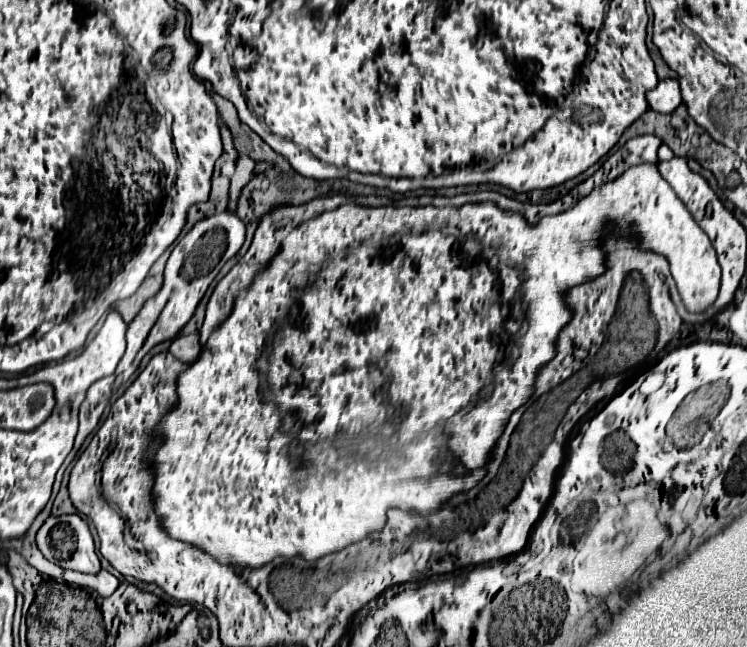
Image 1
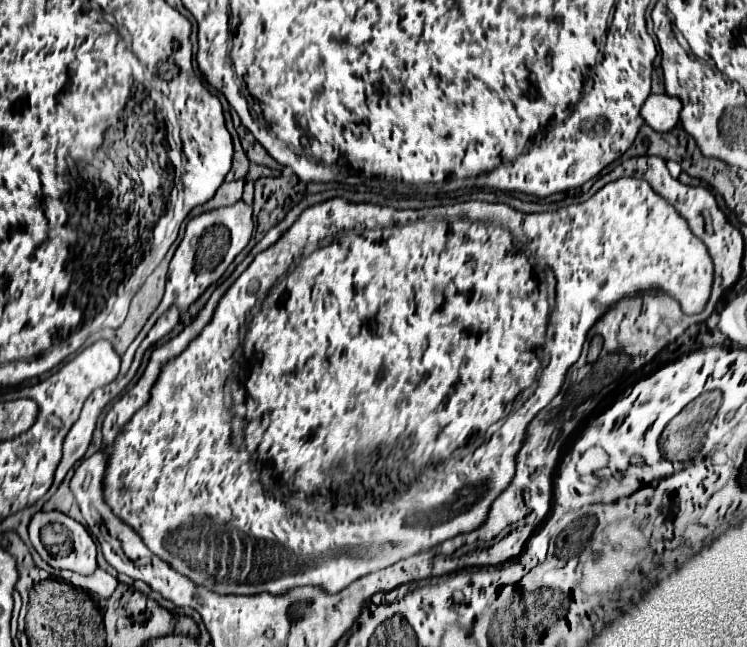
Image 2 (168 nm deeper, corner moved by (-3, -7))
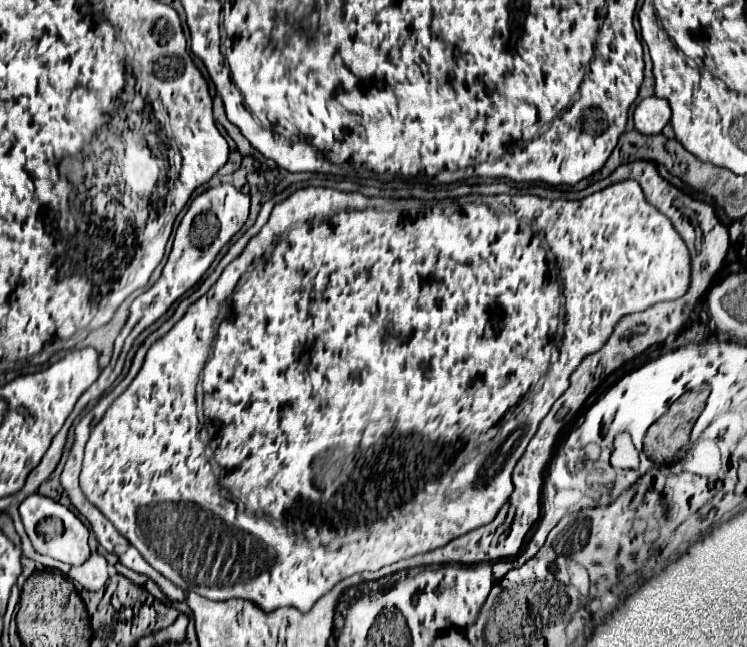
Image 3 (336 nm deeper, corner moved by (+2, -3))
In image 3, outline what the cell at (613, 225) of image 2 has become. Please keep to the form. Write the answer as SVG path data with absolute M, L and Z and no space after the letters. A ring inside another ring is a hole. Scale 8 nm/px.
M624 180L624 182L618 182L618 184L612 184L612 186L608 186L608 188L604 188L604 190L598 190L598 192L594 192L594 194L590 194L590 196L586 196L586 198L582 198L582 200L542 200L542 198L536 198L536 196L506 196L506 194L502 194L502 196L462 196L462 198L454 198L454 200L452 200L452 198L446 198L446 200L432 200L432 202L426 202L426 200L416 200L416 198L406 198L406 200L386 200L386 202L384 202L384 198L369 198L369 197L368 197L368 198L367 198L367 197L366 197L366 196L362 196L362 194L348 194L348 192L338 192L338 190L332 190L332 188L304 188L304 190L296 190L296 192L294 192L294 194L292 194L292 196L290 196L290 198L288 198L288 200L284 200L284 202L280 202L280 204L276 204L276 206L274 206L274 210L272 210L272 216L270 216L270 220L268 220L268 224L266 224L266 226L264 226L264 228L262 228L262 230L260 230L260 232L258 232L258 234L256 234L256 236L254 236L254 238L252 238L252 240L250 240L250 242L248 242L248 246L246 246L246 248L244 248L244 252L242 252L242 254L240 254L240 256L238 256L238 258L236 258L236 260L234 260L234 262L232 262L232 264L230 264L230 266L228 266L228 268L226 268L226 270L224 270L224 272L222 272L222 276L220 276L220 278L218 278L218 282L216 282L216 284L214 284L214 286L212 286L212 288L210 288L210 290L208 290L208 292L206 292L206 294L204 294L204 296L202 296L202 298L200 298L200 300L196 300L196 302L194 302L194 304L192 304L192 306L190 306L190 308L188 308L188 312L186 312L186 314L184 314L184 318L182 318L182 320L180 320L180 322L178 322L178 324L176 324L176 326L174 326L174 328L172 328L172 330L170 330L170 332L168 332L168 334L166 334L166 336L164 336L164 338L160 338L160 340L158 340L158 342L156 342L156 344L154 344L154 346L152 346L152 348L150 348L150 350L148 350L148 354L146 354L146 360L144 360L144 366L142 366L142 370L140 370L140 372L138 372L138 376L136 376L136 378L134 378L134 382L132 382L132 384L130 384L130 386L128 386L128 390L126 390L126 392L124 392L124 394L122 394L122 396L120 396L120 398L118 398L118 400L116 400L116 402L114 402L114 404L112 404L112 406L110 406L110 408L108 408L108 412L106 412L106 414L104 414L104 418L102 418L102 420L100 420L100 422L98 422L98 424L96 424L96 426L94 426L94 428L92 428L92 434L90 434L90 440L88 440L88 442L86 442L86 454L84 454L84 456L88 456L88 458L84 458L84 464L82 464L82 474L80 474L80 486L82 486L82 492L84 492L84 494L86 494L86 498L88 498L88 500L90 500L90 502L92 502L92 504L94 504L94 506L96 506L96 508L98 508L98 510L100 510L100 512L102 512L102 514L104 514L104 516L106 516L106 518L110 518L110 522L112 522L112 524L114 524L114 526L115 526L115 528L116 528L116 529L117 529L117 530L118 530L118 532L122 532L122 536L124 536L124 538L126 538L126 540L128 540L128 542L130 542L130 544L132 544L132 546L136 546L136 548L138 548L138 552L140 552L140 554L142 554L142 556L144 556L144 558L146 558L146 562L148 562L148 564L150 564L150 566L154 566L154 568L156 568L156 570L158 570L158 572L160 572L160 574L162 574L162 576L166 576L166 578L168 578L168 580L170 580L170 582L174 582L174 584L176 584L176 586L178 586L178 588L184 588L184 590L194 590L194 592L198 592L198 594L200 594L200 596L204 596L204 598L208 598L208 600L228 600L228 598L246 598L246 600L252 600L252 602L256 602L256 604L258 604L258 606L260 606L260 608L264 608L264 610L274 610L274 608L280 608L280 606L296 606L296 608L298 608L298 610L304 610L304 612L308 612L308 610L310 610L310 608L312 608L312 606L314 606L314 604L316 604L316 600L318 600L318 598L320 598L320 596L324 596L324 594L326 594L326 592L330 592L330 590L332 590L332 588L334 588L334 586L336 586L336 584L338 584L338 582L340 582L340 580L344 580L344 578L346 578L346 576L352 576L352 574L360 574L360 572L364 572L364 570L380 570L380 568L382 568L382 566L388 566L388 564L394 564L394 562L398 562L398 560L400 560L400 558L408 558L408 556L410 556L410 550L424 550L424 552L430 552L430 550L436 550L436 548L440 548L440 546L444 546L444 544L448 544L448 542L450 542L450 540L454 540L454 538L458 538L458 536L462 536L462 534L466 534L466 532L470 532L470 530L474 530L474 528L480 528L480 526L486 526L486 524L488 524L488 522L492 522L492 518L494 518L494 516L496 516L496 514L498 514L498 510L500 510L500 506L502 506L502 504L504 504L504 502L508 502L508 498L510 498L510 494L512 494L512 470L514 470L514 466L516 466L516 462L518 462L518 460L520 460L520 456L522 456L522 454L524 454L524 450L526 450L526 446L528 446L528 442L530 442L530 438L532 438L532 436L534 436L534 432L536 432L536 430L538 430L538 424L540 424L540 420L542 420L542 418L544 418L544 416L546 416L546 414L548 414L548 410L550 410L550 408L552 408L552 404L554 404L554 402L556 402L556 400L558 400L558 398L560 398L560 396L562 396L562 394L564 394L564 390L566 390L566 388L568 388L568 378L570 378L570 374L572 374L572 370L574 370L574 368L576 368L576 366L578 366L578 364L580 364L580 362L582 362L582 358L584 358L584 356L588 356L588 354L592 354L592 352L596 352L596 350L600 350L600 348L602 348L602 344L604 344L604 342L606 342L606 340L608 340L608 336L610 336L610 334L612 334L612 330L614 330L614 324L616 324L616 322L618 322L618 318L622 318L622 316L624 316L624 314L632 314L632 312L642 312L642 310L646 310L646 308L648 308L648 306L652 306L652 304L658 304L658 302L664 302L664 300L678 300L678 298L682 298L682 296L684 296L684 294L686 294L686 292L688 292L688 288L690 288L690 282L692 282L692 260L690 260L690 252L688 252L688 246L686 246L686 242L682 242L682 238L680 238L680 234L678 234L678 232L676 232L676 230L674 230L674 226L672 226L672 222L670 222L670 220L668 220L668 218L666 218L666 216L664 216L664 214L660 214L660 210L656 210L656 208L654 208L654 206L652 206L652 204L650 204L650 202L648 202L648 200L646 200L646 198L644 198L644 192L642 192L642 188L640 188L640 184L638 184L638 182L636 182L636 180ZM322 214L332 214L332 218L330 218L330 220L326 220L326 222L322 222ZM564 220L566 220L566 222L564 222ZM294 226L296 226L296 230L292 230L292 232L296 232L296 236L300 236L300 242L292 242L292 240L290 240L290 244L288 244L288 238L294 238L294 236L292 236L292 234L286 234L286 236L284 236L284 238L280 238L280 234L284 234L284 232L290 232L290 228L294 228ZM408 232L410 232L410 234L408 234ZM544 234L546 234L546 242L548 242L548 246L550 246L550 250L552 250L552 254L554 254L554 256L556 256L556 260L558 260L558 266L560 266L560 276L562 276L562 284L564 284L564 298L566 298L566 324L564 324L564 334L562 334L562 340L560 340L560 344L558 344L558 354L560 354L560 356L558 356L558 360L556 360L556 362L554 362L554 364L550 364L550 366L548 366L548 362L550 362L550 352L552 352L552 346L554 346L554 334L556 334L556 328L558 328L558 322L560 322L560 288L558 288L558 284L556 284L556 278L554 278L554 270L552 270L552 264L550 264L550 262L548 262L548 258L546 258L546 244L544 244ZM278 238L280 238L280 242L278 242L278 244L276 244L276 246L274 246L274 248L272 248L272 250L270 250L270 252L268 252L268 254L266 254L266 256L264 256L264 260L258 260L258 262L264 262L264 269L263 269L263 270L260 270L260 274L259 274L259 270L253 270L253 271L252 271L252 266L250 266L250 264L252 264L252 262L254 262L254 260L256 260L256 256L260 256L260 254L264 254L264 252L266 252L266 250L268 250L268 248L270 248L270 246L272 246L272 244L274 244L274 240L278 240ZM288 246L290 246L290 248L288 248ZM356 264L358 264L358 266L356 266ZM248 266L250 266L250 268L248 268ZM246 270L248 270L248 272L250 272L250 275L249 275L249 276L246 276L246 274L244 274L244 272L246 272ZM242 274L244 274L244 278L242 278L242 280L240 280L240 276L242 276ZM238 280L240 280L240 286L236 286L236 284L238 284ZM234 288L236 288L236 290L234 290ZM228 294L230 294L230 296L228 296ZM226 296L228 296L228 300L226 300ZM224 300L226 300L226 302L224 302ZM440 300L442 300L442 302L440 302ZM222 302L224 302L224 306L222 306L222 312L220 312L220 304L222 304ZM262 310L266 310L266 312L264 312L264 314L266 314L266 316L264 316L264 318L262 318L262 316L260 316L260 314L262 314ZM270 310L272 310L272 316L268 316L268 314L270 314ZM306 310L308 310L308 312L306 312ZM274 312L276 312L276 316L274 316ZM218 314L220 314L220 324L218 324L218 330L216 330L216 320L218 320ZM214 334L216 334L216 340L214 340ZM272 342L274 342L274 344L272 344ZM212 346L214 346L214 350L212 350ZM210 354L212 354L212 356L210 356ZM208 358L210 358L210 360L208 360ZM206 362L208 362L208 366L206 366ZM204 366L206 366L206 368L204 368ZM546 368L548 368L548 370L546 370ZM202 372L204 372L204 373L203 373L203 382L202 382L202 388L203 388L203 391L204 391L204 414L206 414L206 416L212 416L212 420L214 420L214 426L216 426L216 428L218 428L218 432L216 432L216 440L218 440L218 448L216 448L216 456L214 456L214 458L216 458L216 462L218 462L218 464L220 464L220 466L222 466L222 470L224 470L224 474L220 474L220 484L222 484L222 486L220 486L220 484L218 484L218 482L216 482L216 480L214 480L214 478L212 478L212 468L210 468L210 462L208 462L208 458L206 458L206 454L204 454L204 450L205 450L205 447L206 447L206 444L205 444L205 443L204 443L204 442L202 442L202 440L200 440L200 420L198 420L198 414L197 414L197 410L196 410L196 407L197 407L197 405L196 405L196 399L197 399L197 395L196 395L196 384L198 384L198 382L200 382L200 378L202 378ZM544 372L546 372L546 374L544 374ZM542 374L544 374L544 376L542 376ZM540 376L542 376L542 378L544 378L544 382L542 382L542 388L540 388L540 390L538 390L538 392L536 392L536 404L522 404L522 406L518 406L518 405L519 405L519 404L518 404L518 402L521 402L521 401L523 401L523 399L524 399L524 397L525 397L525 395L526 395L526 393L527 393L527 392L528 392L528 390L530 390L530 388L532 388L532 386L534 386L534 384L536 384L536 378L540 378ZM280 396L282 396L282 398L280 398ZM510 404L511 404L511 406L510 406ZM514 404L515 404L515 405L514 405ZM510 408L512 408L512 410L510 410L510 414L506 414L506 413L507 413L507 411L508 411L508 410L509 410L509 409L510 409ZM505 414L506 414L506 420L504 420L504 417L503 417L503 416L504 416L504 415L505 415ZM500 418L502 418L502 420L500 420ZM368 422L372 422L372 424L368 424ZM502 422L504 422L504 430L502 430L502 432L498 432L498 430L500 430L500 426L502 426ZM364 430L366 430L366 434L368 434L368 436L370 436L370 438L372 438L372 440L368 440L368 444L364 444L364 446L360 446L360 434L364 434ZM496 432L498 432L498 434L496 434ZM494 436L496 436L496 438L494 438ZM490 438L492 438L492 442L488 442L488 440L490 440ZM484 442L486 442L486 444L484 444ZM462 446L464 446L464 448L466 448L466 450L460 450L460 448L462 448ZM476 448L480 448L480 450L476 450ZM430 466L432 466L432 468L430 468ZM442 470L446 470L446 472L452 472L452 474L450 474L450 478L448 478L448 482L446 482L446 484L442 484L442 486L448 486L448 490L436 490L436 492L434 492L434 494L432 494L432 496L428 496L428 500L426 500L426 498L424 498L424 500L420 500L420 498L418 498L418 492L420 492L420 490L426 490L426 486L428 486L428 478L430 478L430 480L432 480L432 482L436 482L436 484L438 484L438 480L442 480L442 478L440 478L440 476L444 476L444 472L442 472ZM396 474L398 474L398 480L396 480ZM404 474L406 474L406 476L404 476ZM404 478L406 478L406 480L404 480ZM412 486L414 486L414 490L412 490ZM416 486L418 486L418 492L416 492ZM222 488L228 488L228 490L230 490L230 494L232 494L232 496L234 496L234 498L238 498L238 500L240 500L240 502L244 502L244 508L240 508L240 506L238 506L238 504L236 504L236 502L234 502L234 500L230 500L230 498L226 498L226 496L222 496ZM398 488L400 488L400 490L402 490L402 492L398 492ZM404 490L408 490L408 492L404 492ZM398 494L400 494L400 496L398 496ZM406 494L408 494L408 496L406 496ZM378 500L380 500L380 502L378 502ZM406 502L408 502L408 504L406 504ZM198 530L200 530L200 540L198 540ZM256 530L258 530L258 534L256 534Z

